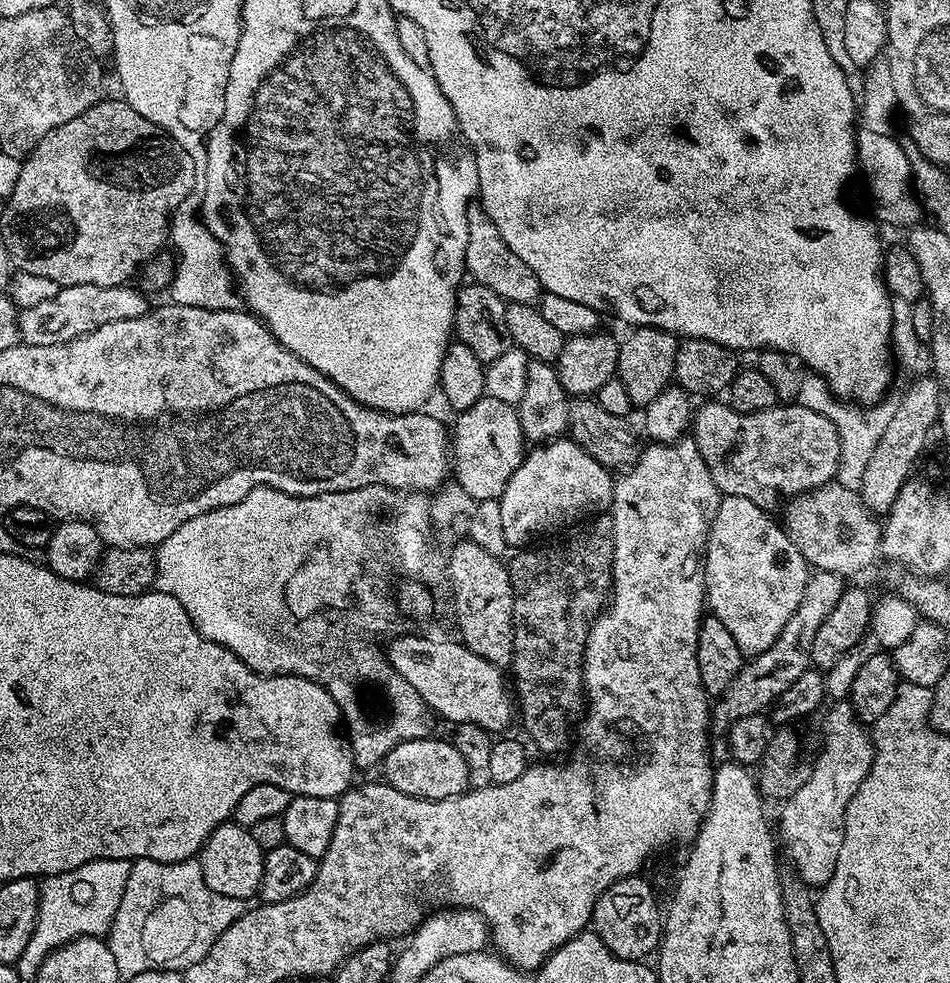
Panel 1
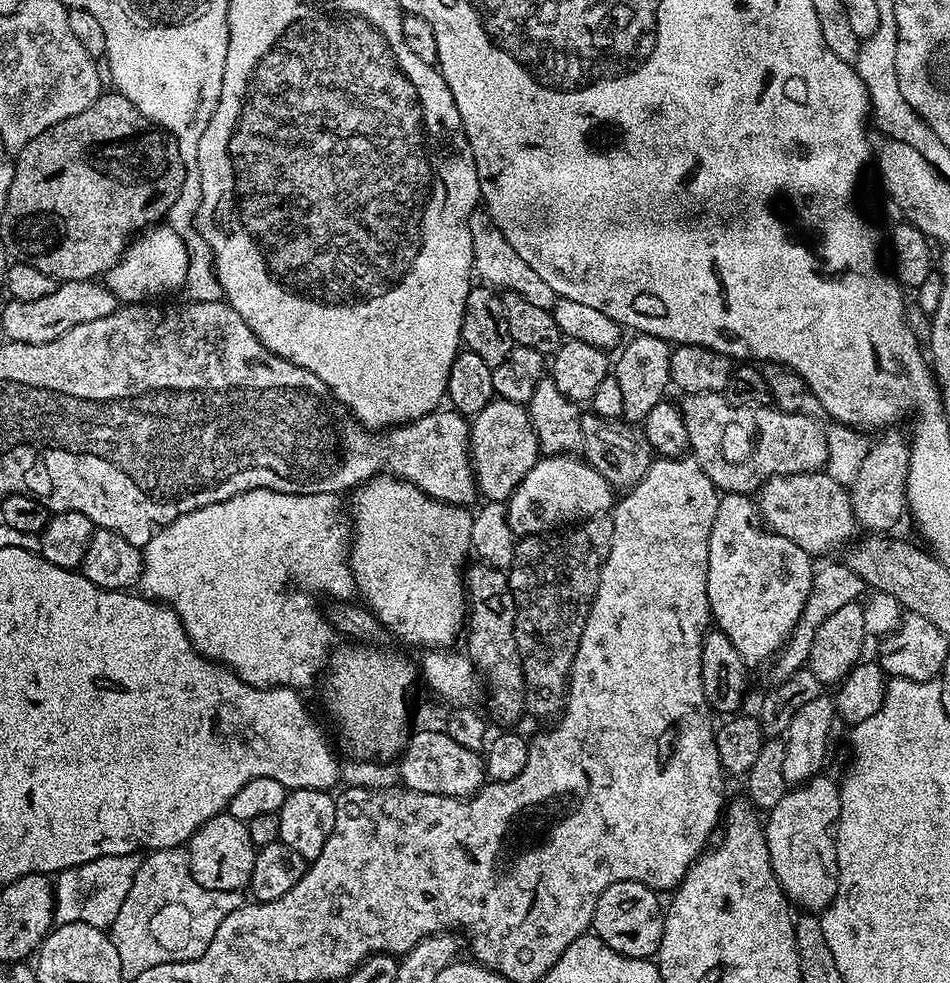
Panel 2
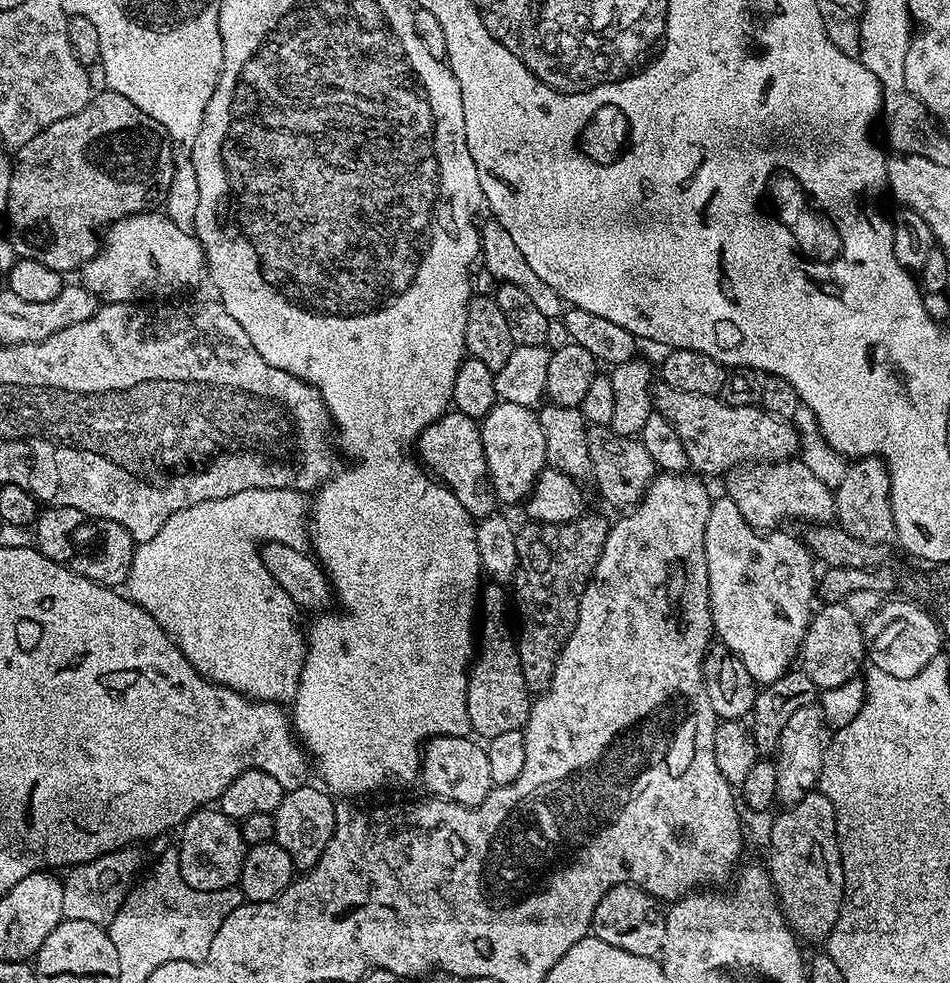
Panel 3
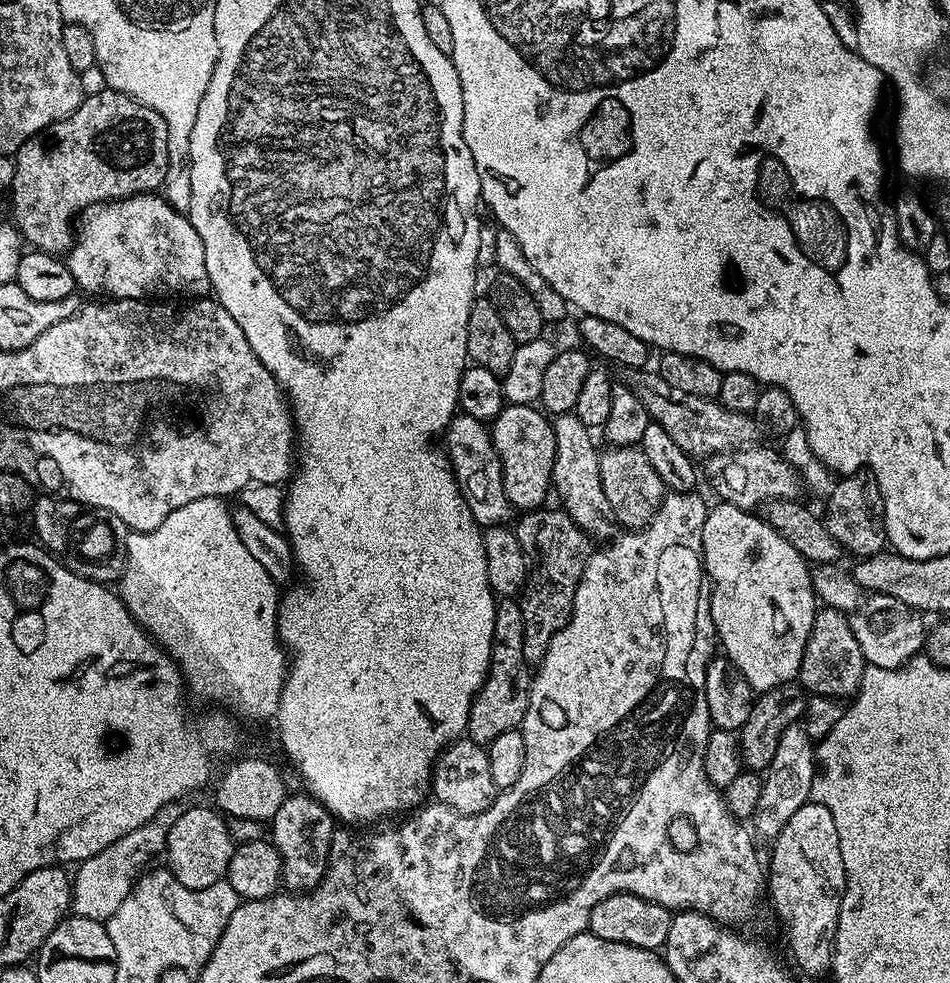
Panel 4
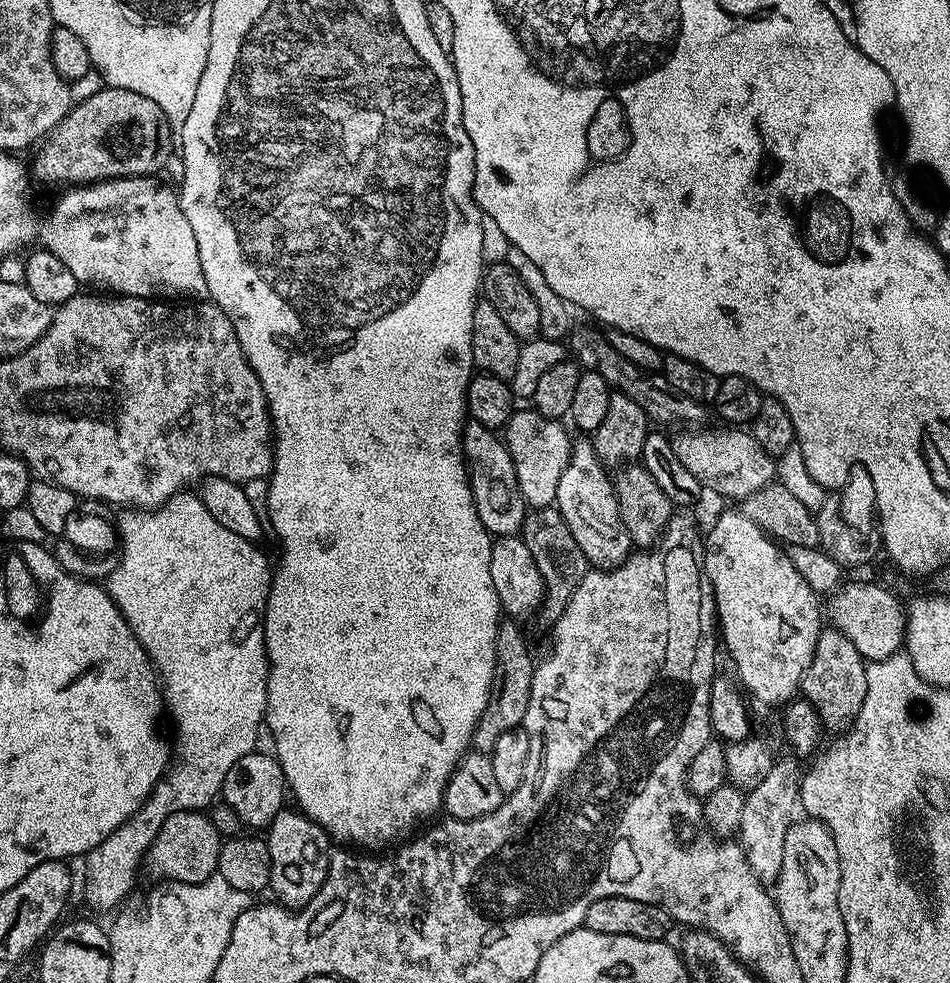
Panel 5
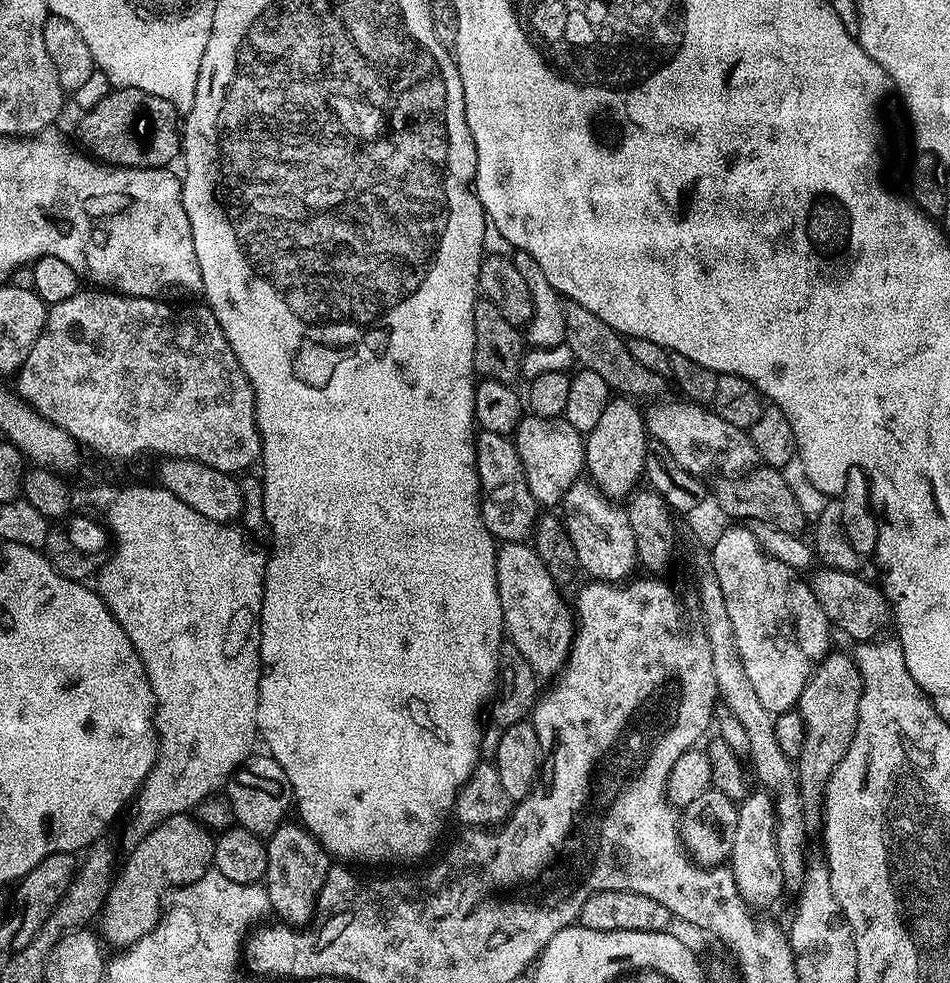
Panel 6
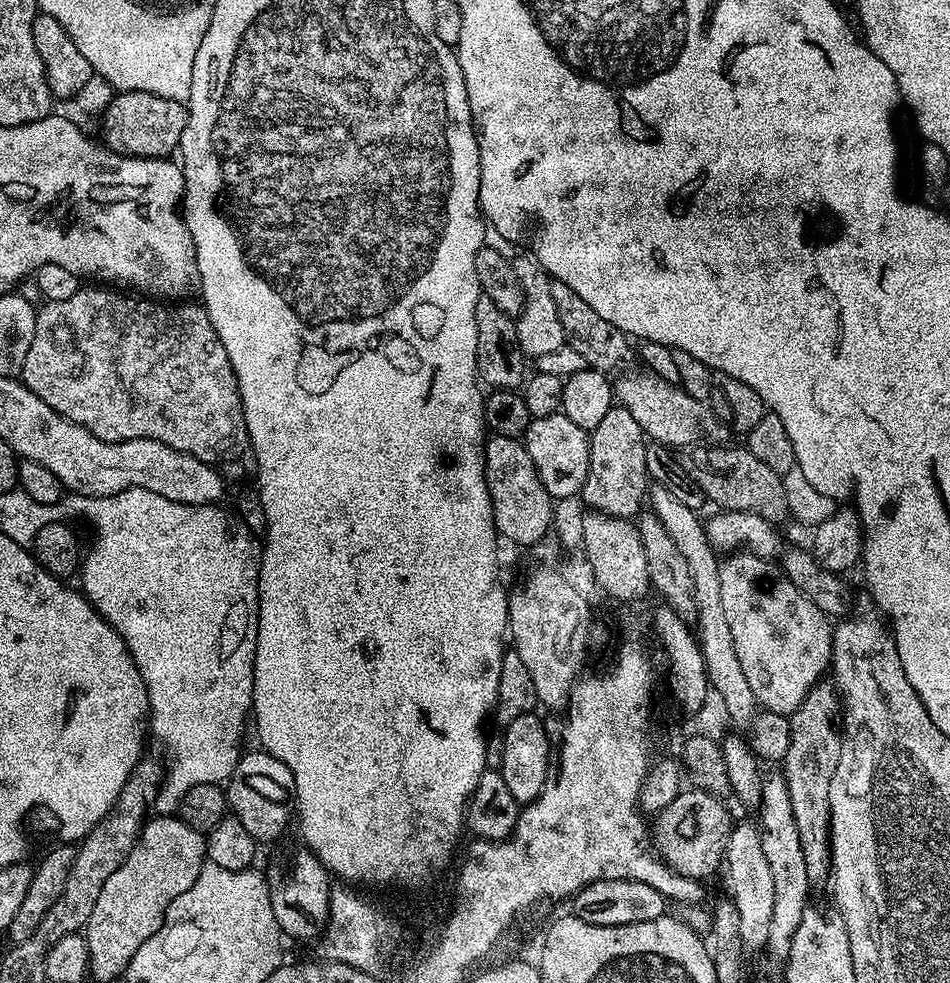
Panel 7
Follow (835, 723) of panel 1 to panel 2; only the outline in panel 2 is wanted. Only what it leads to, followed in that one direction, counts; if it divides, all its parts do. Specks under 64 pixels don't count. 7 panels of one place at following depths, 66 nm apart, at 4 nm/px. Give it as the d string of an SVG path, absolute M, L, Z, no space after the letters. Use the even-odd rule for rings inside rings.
M827 774L812 777L785 792L763 825L770 862L784 895L797 909L820 914L838 890L836 822L840 818L840 784Z

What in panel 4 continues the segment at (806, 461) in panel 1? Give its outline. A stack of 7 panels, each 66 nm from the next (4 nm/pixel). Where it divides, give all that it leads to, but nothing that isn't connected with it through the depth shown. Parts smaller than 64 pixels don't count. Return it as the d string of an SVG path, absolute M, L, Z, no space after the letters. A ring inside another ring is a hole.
M644 370L629 371L628 377L626 377L627 383L634 386L635 394L648 411L651 423L662 426L670 433L670 438L674 438L674 442L678 442L678 446L682 446L682 450L686 450L689 456L693 458L717 456L720 452L730 452L741 446L751 445L755 441L752 439L756 436L758 424L751 415L726 410L720 405L719 399L707 400L698 398L698 394L685 394L683 390L674 390L674 386L670 386L670 382L666 382L666 378L662 378L658 374L652 374L652 376L647 376L647 374L648 372Z

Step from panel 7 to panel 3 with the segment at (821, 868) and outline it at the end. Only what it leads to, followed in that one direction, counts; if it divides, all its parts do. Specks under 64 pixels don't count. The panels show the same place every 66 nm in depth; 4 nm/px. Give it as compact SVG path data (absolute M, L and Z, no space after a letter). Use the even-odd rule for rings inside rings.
M821 603L818 610L813 611L811 620L808 621L808 629L804 635L804 641L800 647L798 657L799 667L808 675L810 682L814 682L817 689L837 688L842 682L850 682L861 675L866 664L866 641L862 622L850 614L847 603Z

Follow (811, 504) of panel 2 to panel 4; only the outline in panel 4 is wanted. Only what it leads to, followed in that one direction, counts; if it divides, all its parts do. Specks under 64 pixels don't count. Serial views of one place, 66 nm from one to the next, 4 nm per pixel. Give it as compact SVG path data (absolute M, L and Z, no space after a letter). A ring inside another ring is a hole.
M744 446L739 450L720 452L717 456L707 457L702 472L708 475L712 488L719 499L745 510L756 510L769 500L795 500L802 492L800 473L796 471L791 459L785 458L772 448Z

